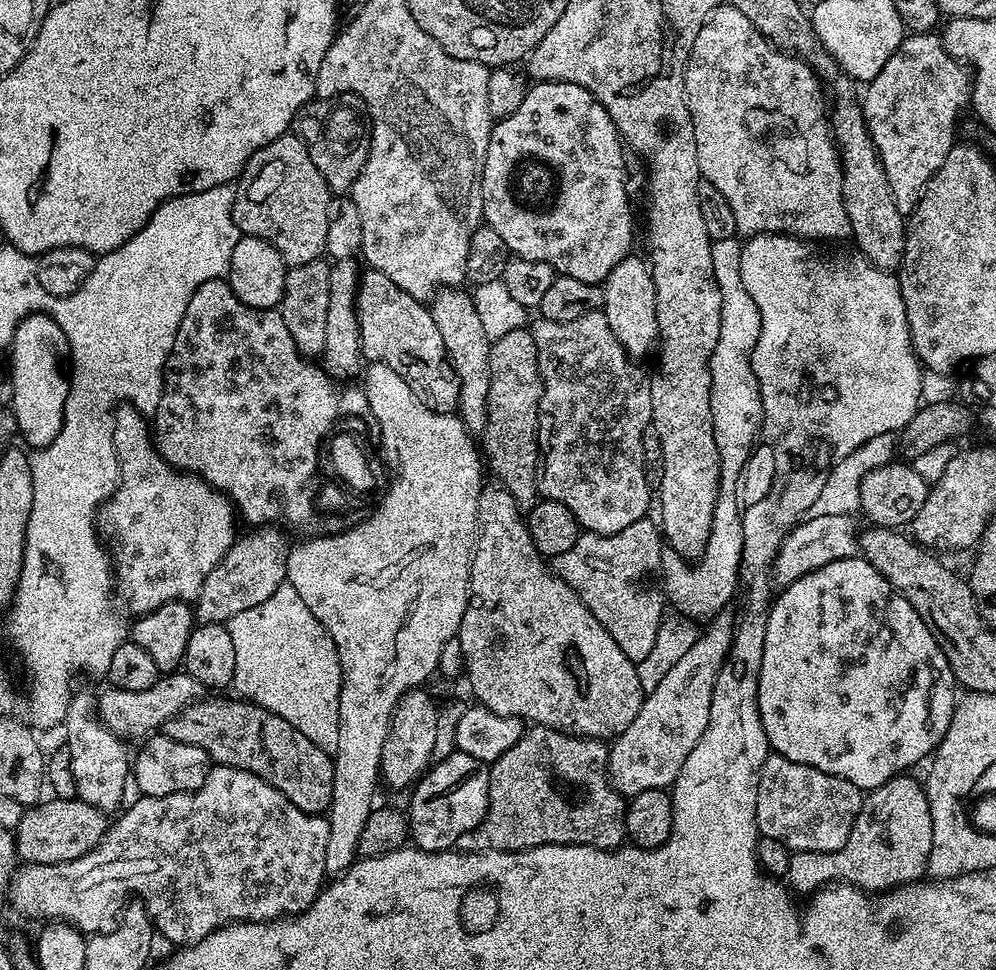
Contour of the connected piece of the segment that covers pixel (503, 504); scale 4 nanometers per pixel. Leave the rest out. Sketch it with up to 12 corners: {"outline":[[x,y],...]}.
{"outline":[[478,498],[458,639],[475,703],[607,741],[637,661]]}

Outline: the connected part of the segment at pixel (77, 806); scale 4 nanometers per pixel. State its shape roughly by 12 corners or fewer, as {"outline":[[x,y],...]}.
{"outline":[[75,800],[25,807],[15,830],[24,864],[82,858],[110,827]]}

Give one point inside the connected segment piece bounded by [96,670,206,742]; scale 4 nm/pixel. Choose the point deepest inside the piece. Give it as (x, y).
(130, 714)

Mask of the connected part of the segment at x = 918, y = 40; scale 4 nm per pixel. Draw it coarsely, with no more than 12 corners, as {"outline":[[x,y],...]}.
{"outline":[[905,35],[862,92],[900,212],[957,139],[973,73]]}

